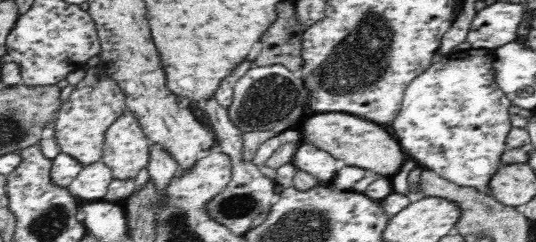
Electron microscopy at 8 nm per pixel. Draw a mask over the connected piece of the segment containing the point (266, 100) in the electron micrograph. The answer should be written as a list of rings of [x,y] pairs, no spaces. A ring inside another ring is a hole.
[[[281,64],[257,66],[244,73],[235,84],[228,117],[243,133],[273,130],[280,134],[301,119],[309,100],[308,89],[299,72],[289,71]]]

